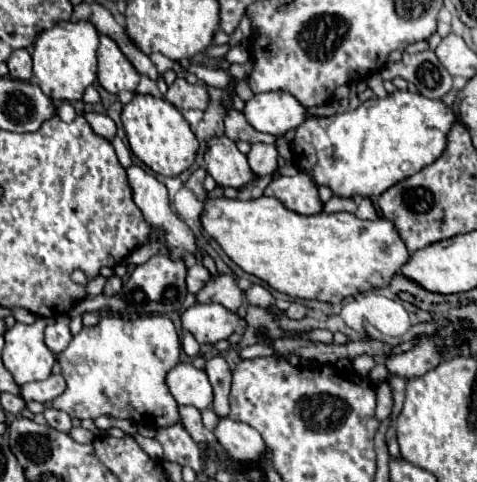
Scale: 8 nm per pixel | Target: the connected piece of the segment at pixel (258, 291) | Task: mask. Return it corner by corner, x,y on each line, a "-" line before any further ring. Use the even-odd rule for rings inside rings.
251,285
245,291
245,299
249,305
255,305
255,307
269,307
271,303
275,303
271,293
267,289
263,289
261,285

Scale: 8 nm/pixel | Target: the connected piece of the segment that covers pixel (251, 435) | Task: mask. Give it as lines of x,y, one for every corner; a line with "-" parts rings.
219,419
217,429
213,431
221,447
227,455
235,457
237,461
251,463
263,455
265,443
261,435
249,427
247,423
237,423
231,419

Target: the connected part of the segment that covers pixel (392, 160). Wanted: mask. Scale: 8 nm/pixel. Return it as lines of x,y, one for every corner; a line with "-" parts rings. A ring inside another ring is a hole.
395,91
385,99
369,99
355,111
331,117
309,117
293,139
293,155
301,171
311,173
317,185
329,185
339,197
379,197
391,185
415,175
441,157
447,147
447,133
455,123
455,113
441,99
429,99
421,93

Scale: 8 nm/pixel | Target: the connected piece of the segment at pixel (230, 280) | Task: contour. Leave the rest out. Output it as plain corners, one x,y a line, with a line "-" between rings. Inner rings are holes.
215,275
207,281
207,285
197,293
199,303
219,303
229,311
237,311
243,303
243,291
237,285
233,275

